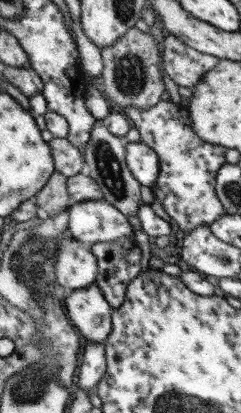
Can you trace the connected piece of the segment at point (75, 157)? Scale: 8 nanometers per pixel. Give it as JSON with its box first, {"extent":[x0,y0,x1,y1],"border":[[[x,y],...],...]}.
{"extent":[48,137,84,177],"border":[[[50,137],[48,145],[56,174],[70,177],[84,172],[83,155],[66,138]]]}

